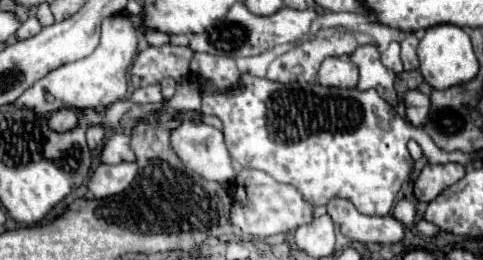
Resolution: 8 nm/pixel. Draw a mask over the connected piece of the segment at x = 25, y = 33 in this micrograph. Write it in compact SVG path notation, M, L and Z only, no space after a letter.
M28 17L28 19L20 25L20 29L16 31L16 39L22 41L22 39L28 39L28 37L34 37L40 29L42 29L42 25L38 23L38 19L36 19L36 17Z

